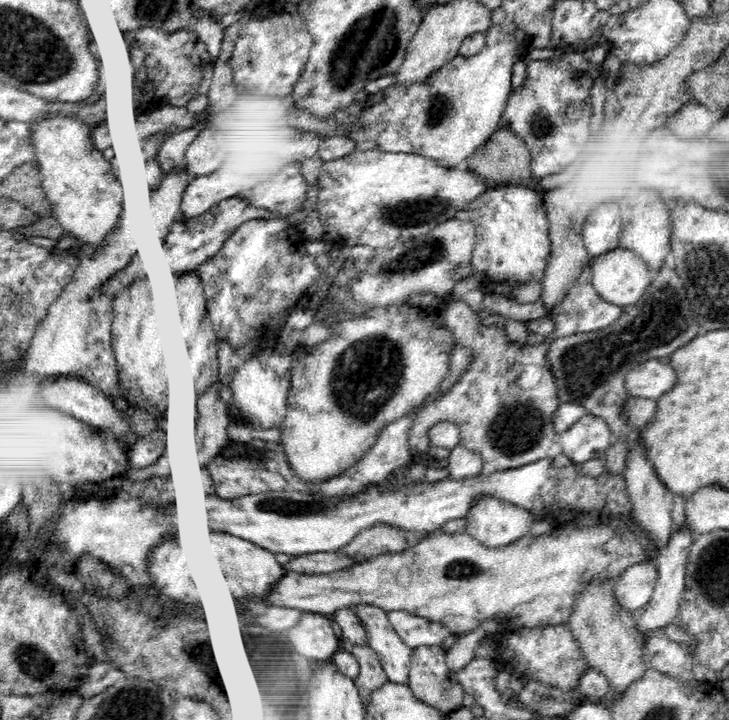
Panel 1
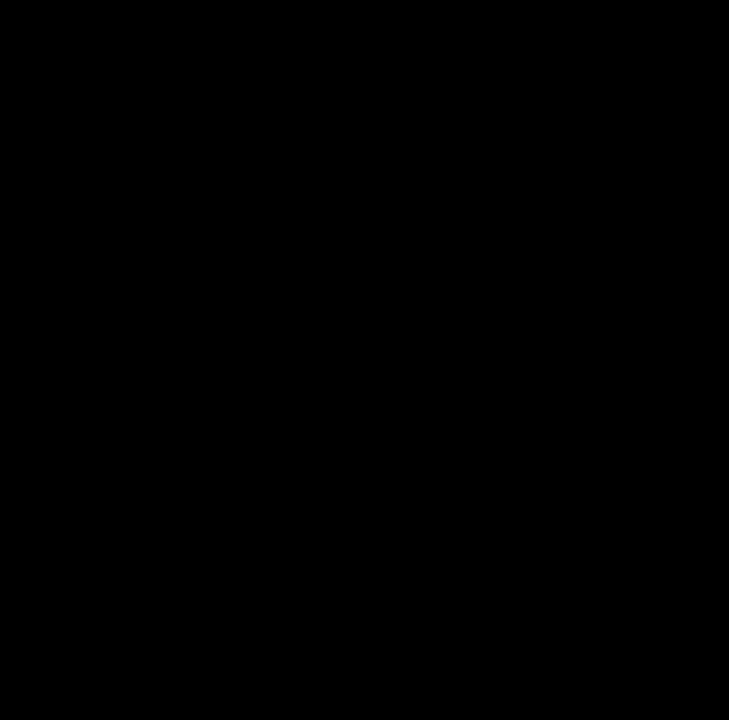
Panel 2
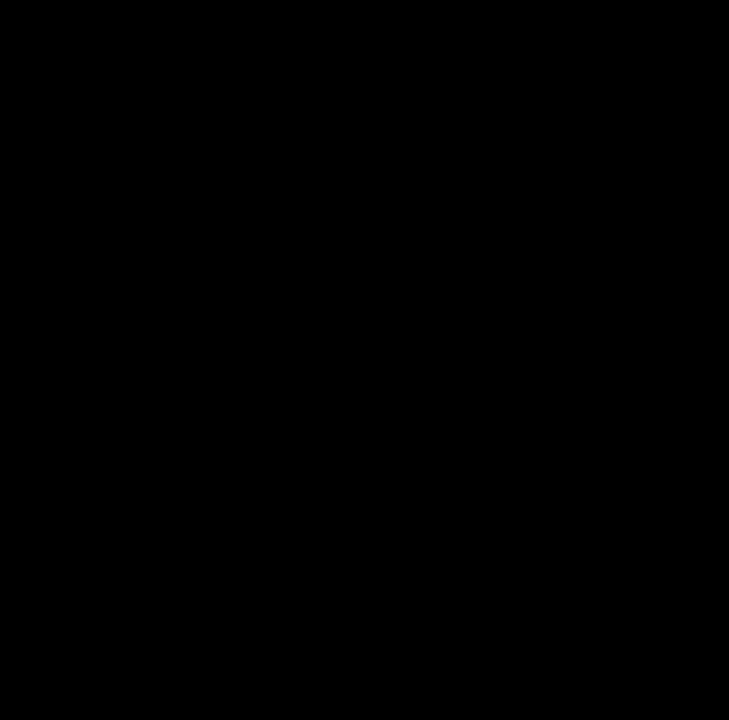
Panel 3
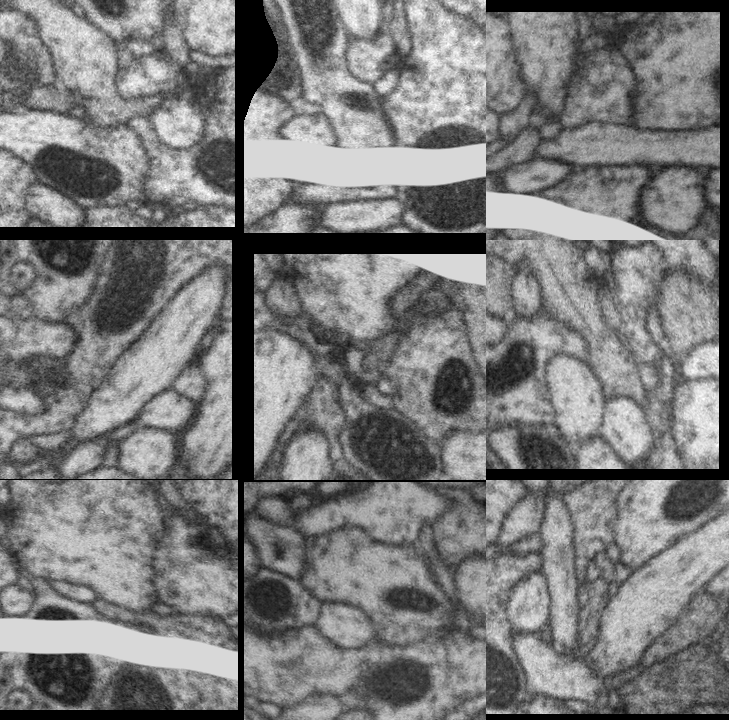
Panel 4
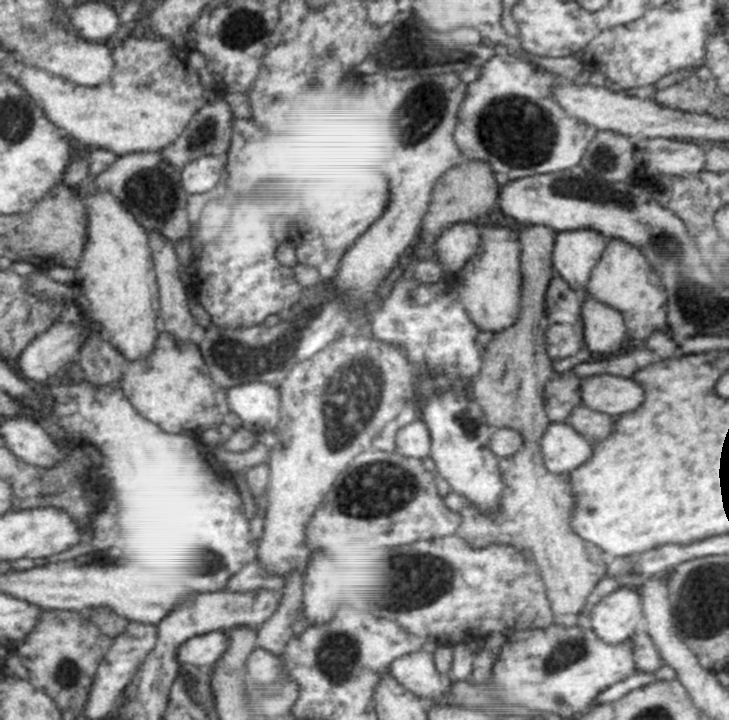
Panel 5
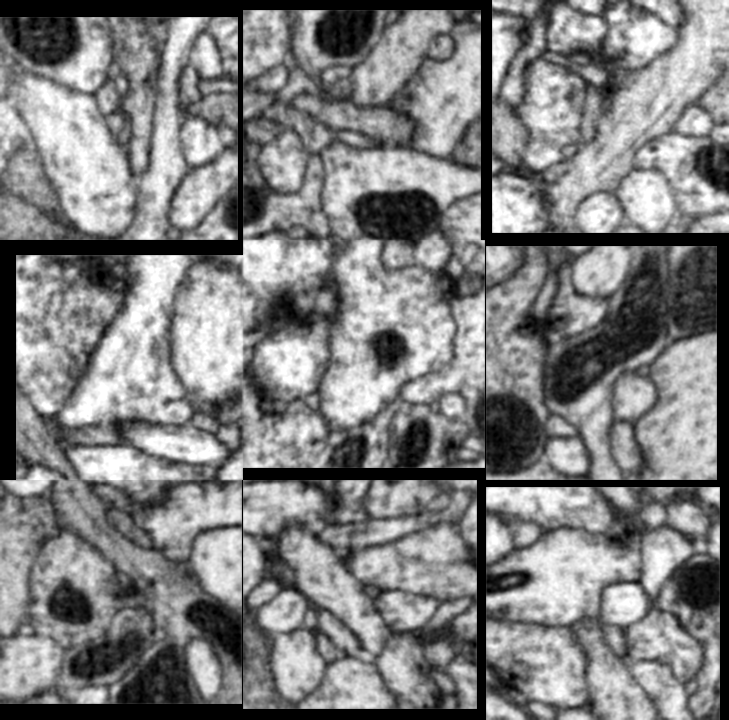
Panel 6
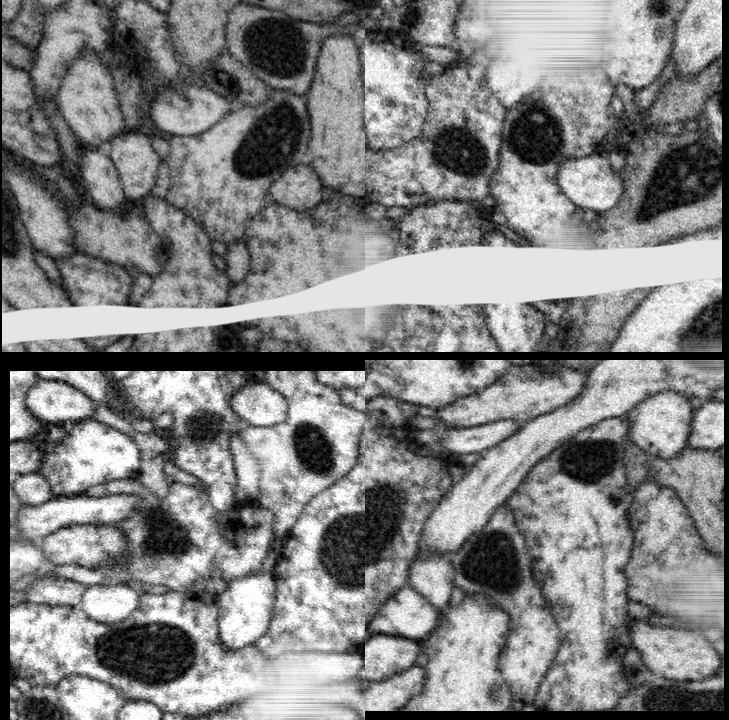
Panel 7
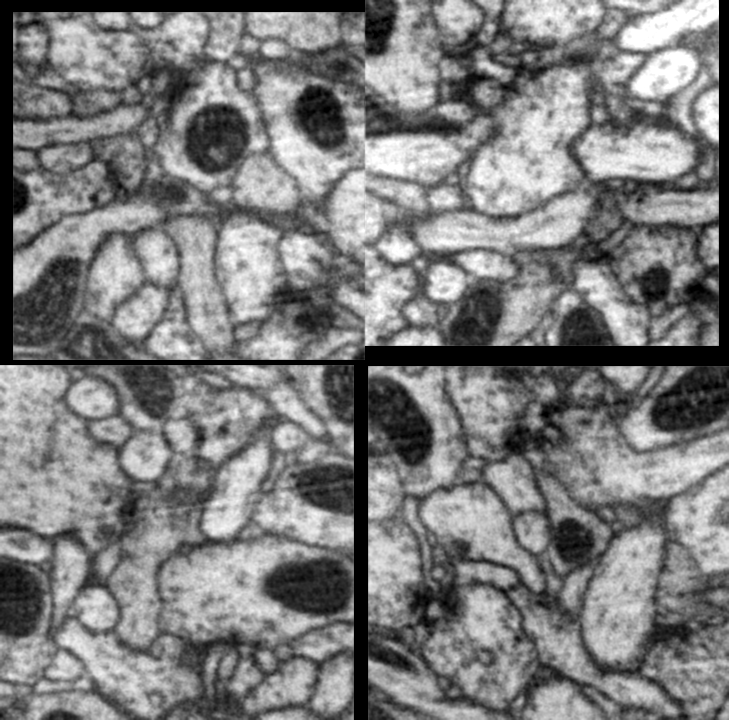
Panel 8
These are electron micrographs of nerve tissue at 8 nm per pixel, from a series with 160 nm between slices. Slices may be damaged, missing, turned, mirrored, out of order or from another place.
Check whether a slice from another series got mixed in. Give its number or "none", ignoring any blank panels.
none

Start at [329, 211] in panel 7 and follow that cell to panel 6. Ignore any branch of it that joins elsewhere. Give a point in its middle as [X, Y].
[385, 328]

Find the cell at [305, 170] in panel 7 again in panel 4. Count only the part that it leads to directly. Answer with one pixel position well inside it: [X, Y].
[45, 204]

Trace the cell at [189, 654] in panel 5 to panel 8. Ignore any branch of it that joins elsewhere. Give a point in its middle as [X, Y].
[493, 266]

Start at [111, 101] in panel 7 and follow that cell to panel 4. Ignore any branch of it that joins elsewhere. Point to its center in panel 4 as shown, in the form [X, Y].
[576, 395]

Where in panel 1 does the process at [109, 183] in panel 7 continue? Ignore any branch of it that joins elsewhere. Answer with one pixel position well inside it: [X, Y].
[620, 278]

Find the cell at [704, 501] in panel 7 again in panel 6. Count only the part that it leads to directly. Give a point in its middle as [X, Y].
[5, 534]

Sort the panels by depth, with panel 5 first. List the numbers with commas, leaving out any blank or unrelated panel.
5, 8, 1, 6, 4, 7

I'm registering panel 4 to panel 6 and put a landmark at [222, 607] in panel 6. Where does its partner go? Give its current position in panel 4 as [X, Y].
[284, 421]

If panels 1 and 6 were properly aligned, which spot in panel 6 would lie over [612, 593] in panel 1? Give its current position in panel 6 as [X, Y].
[596, 609]

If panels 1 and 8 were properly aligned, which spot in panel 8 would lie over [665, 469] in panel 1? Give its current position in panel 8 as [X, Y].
[61, 493]

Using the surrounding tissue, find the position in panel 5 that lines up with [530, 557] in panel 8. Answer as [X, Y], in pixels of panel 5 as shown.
[201, 191]

